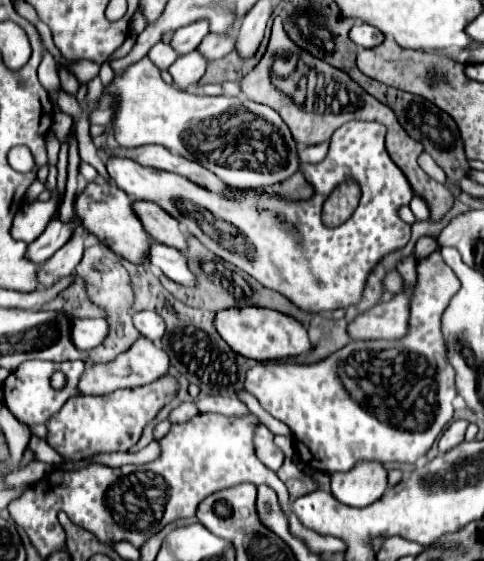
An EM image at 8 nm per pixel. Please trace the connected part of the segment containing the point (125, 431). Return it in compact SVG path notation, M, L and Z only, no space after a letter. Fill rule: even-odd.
M170 375L158 379L156 383L134 387L134 389L116 389L100 397L76 397L68 399L64 407L48 423L48 443L64 457L80 461L100 451L128 451L142 435L142 429L156 413L176 397L178 385Z

